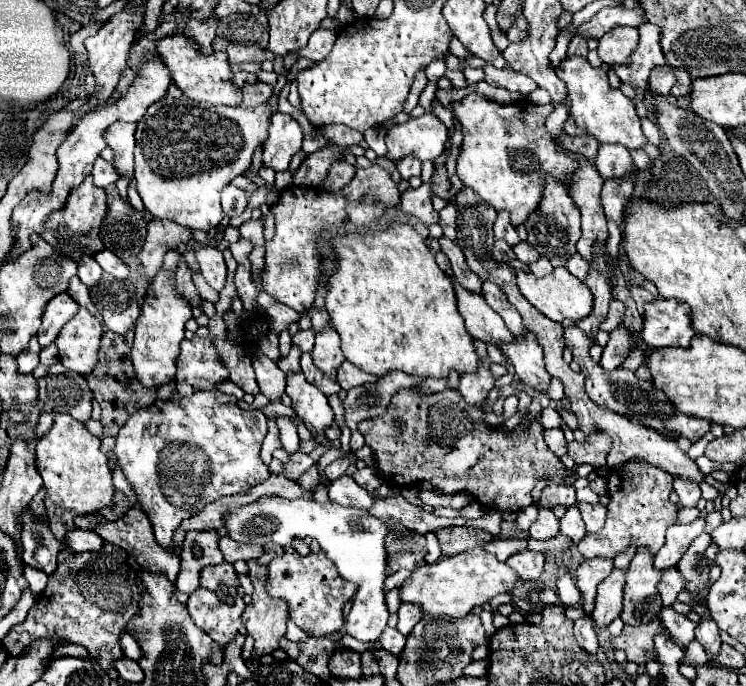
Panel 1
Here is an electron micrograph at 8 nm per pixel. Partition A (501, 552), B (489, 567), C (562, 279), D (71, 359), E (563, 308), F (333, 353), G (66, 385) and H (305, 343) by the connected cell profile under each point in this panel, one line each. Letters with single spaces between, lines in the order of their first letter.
A
B
C E
D
F
G
H

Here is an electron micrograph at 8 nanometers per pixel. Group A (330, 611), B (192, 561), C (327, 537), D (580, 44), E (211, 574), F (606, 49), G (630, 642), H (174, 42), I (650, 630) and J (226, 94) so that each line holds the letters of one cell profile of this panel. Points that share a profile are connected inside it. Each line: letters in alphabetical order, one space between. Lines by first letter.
A
B
C
D
E
F
G I
H J

